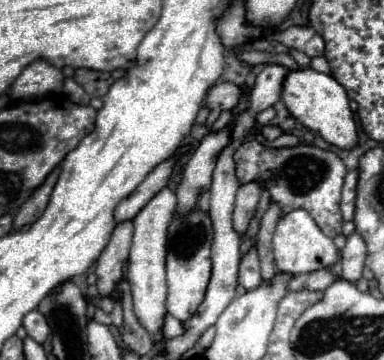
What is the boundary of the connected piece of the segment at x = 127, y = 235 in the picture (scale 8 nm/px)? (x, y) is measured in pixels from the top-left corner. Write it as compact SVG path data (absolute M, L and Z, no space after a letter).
M122 222L114 228L108 246L104 248L104 252L96 262L96 276L98 276L96 288L100 296L110 296L114 288L122 282L124 274L122 268L124 262L128 260L130 244L132 244L132 222Z

